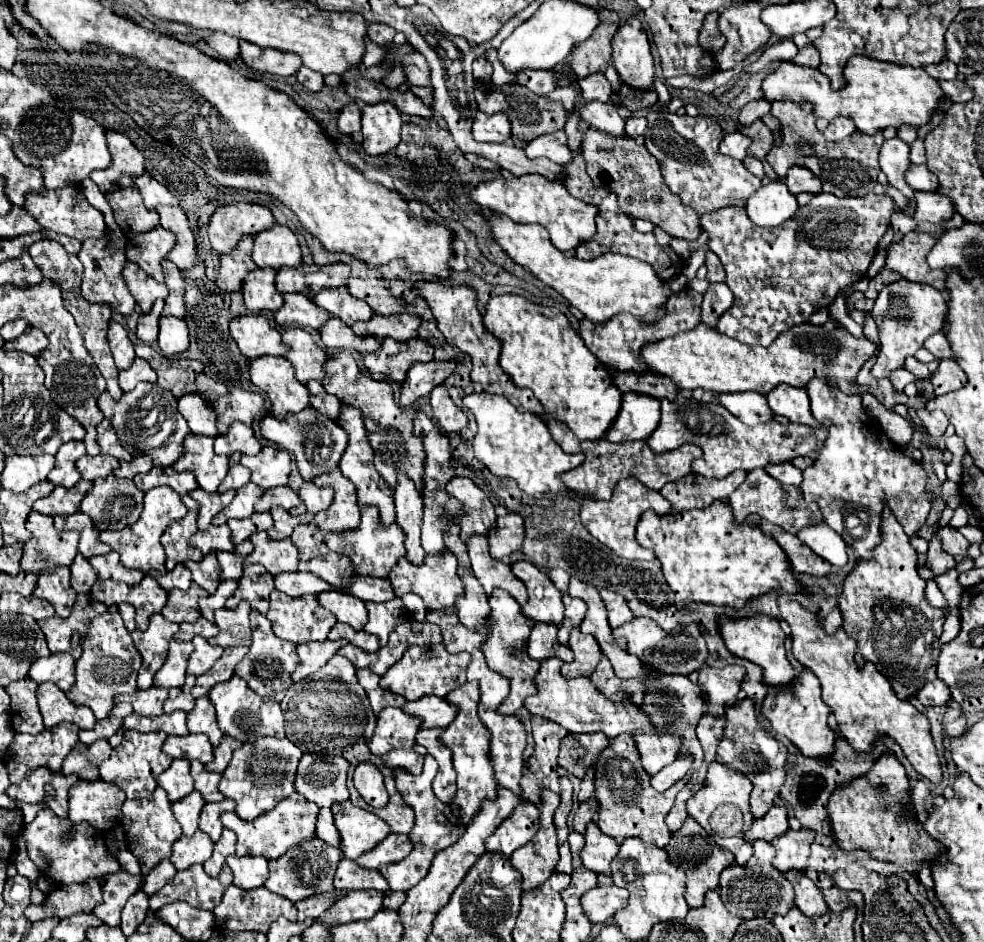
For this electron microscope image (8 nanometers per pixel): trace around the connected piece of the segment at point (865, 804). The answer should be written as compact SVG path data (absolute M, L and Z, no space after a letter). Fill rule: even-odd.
M888 753L872 767L872 775L864 775L864 779L852 779L852 783L846 783L832 795L828 817L838 847L844 851L870 851L874 859L898 863L910 875L918 875L922 865L930 867L932 861L944 853L944 845L930 839L930 835L912 815L900 813L904 801L908 801L908 777L898 759ZM880 783L886 783L888 789L880 789Z

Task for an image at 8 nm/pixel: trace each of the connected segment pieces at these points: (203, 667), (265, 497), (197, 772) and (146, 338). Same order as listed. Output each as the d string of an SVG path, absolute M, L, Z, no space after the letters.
M198 635L192 639L192 643L194 643L194 653L188 663L188 673L198 677L216 663L216 659L222 655L222 647L212 647L204 637Z
M288 486L274 487L266 490L255 504L254 510L258 513L270 511L272 507L292 509L300 505L300 497Z
M192 761L192 777L196 783L196 789L202 793L202 797L206 801L222 801L224 795L220 795L218 791L218 781L220 781L220 773L210 773L204 769L204 765L200 761Z
M156 301L152 305L150 313L142 313L138 319L138 327L136 327L136 337L148 345L156 343L156 335L158 335L158 319L162 315L162 307L164 301Z

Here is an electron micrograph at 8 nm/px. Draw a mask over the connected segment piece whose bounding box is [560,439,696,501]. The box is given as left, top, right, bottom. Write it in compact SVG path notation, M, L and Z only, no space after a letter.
M602 439L600 443L584 443L582 441L580 451L586 455L586 461L580 467L564 473L560 479L574 493L586 493L586 495L594 495L596 499L606 499L606 501L610 499L614 485L624 477L636 477L648 489L660 491L666 483L676 481L690 473L690 462L696 459L692 447L696 447L696 445L688 443L688 445L678 447L676 451L654 453L646 441L632 441L632 443L630 441L610 443L606 439Z

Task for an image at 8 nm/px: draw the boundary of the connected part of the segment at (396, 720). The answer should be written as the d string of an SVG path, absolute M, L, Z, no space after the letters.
M386 707L378 715L378 725L370 741L370 751L374 755L386 755L392 749L412 749L416 745L416 733L420 729L420 719L404 713L396 707Z

